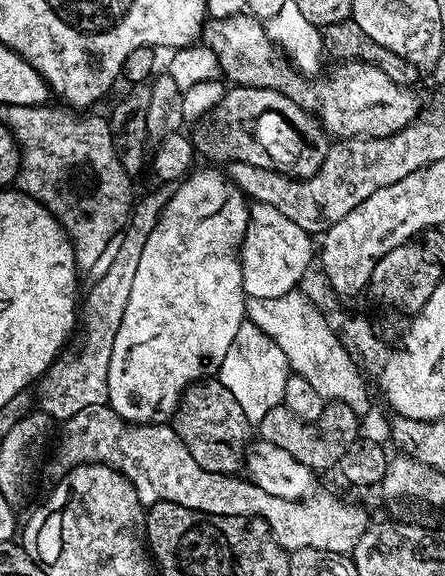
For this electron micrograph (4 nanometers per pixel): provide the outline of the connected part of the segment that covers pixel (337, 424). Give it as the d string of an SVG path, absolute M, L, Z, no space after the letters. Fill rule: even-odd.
M330 402L325 405L323 414L309 426L297 419L289 409L283 404L273 407L264 414L256 426L259 439L268 441L269 444L280 446L287 450L302 465L306 465L313 472L320 472L328 468L335 469L355 440L359 439L358 432L359 417L354 410L345 406L341 402Z

